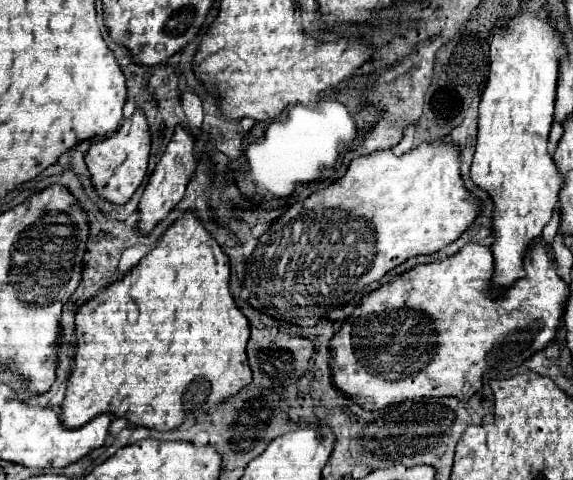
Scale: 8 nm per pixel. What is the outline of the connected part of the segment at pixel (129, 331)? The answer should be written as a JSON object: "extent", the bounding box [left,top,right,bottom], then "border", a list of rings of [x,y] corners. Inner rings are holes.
{"extent":[61,213,251,431],"border":[[[187,213],[185,217],[175,221],[165,231],[165,235],[159,239],[155,249],[149,251],[131,273],[127,273],[121,281],[103,287],[95,299],[87,301],[79,309],[75,317],[75,355],[73,355],[75,367],[71,369],[67,389],[65,389],[65,399],[61,405],[61,423],[67,425],[67,429],[79,429],[91,419],[95,419],[97,415],[111,413],[115,417],[127,419],[129,425],[133,427],[147,427],[147,429],[157,429],[157,431],[177,429],[187,419],[191,419],[191,415],[203,415],[215,409],[217,405],[221,405],[223,401],[227,401],[229,397],[233,397],[235,393],[239,393],[243,387],[251,383],[251,369],[249,369],[247,355],[245,355],[247,341],[249,341],[249,321],[235,307],[233,297],[229,293],[229,259],[225,257],[221,247],[213,241],[213,237],[205,231],[201,221],[195,215]]]}

